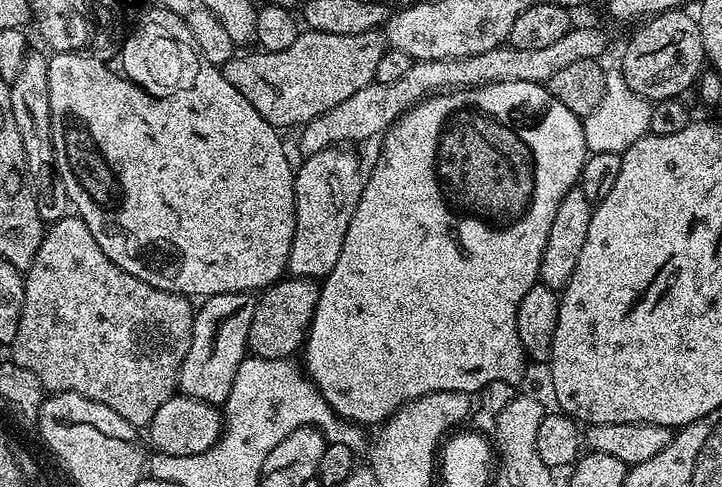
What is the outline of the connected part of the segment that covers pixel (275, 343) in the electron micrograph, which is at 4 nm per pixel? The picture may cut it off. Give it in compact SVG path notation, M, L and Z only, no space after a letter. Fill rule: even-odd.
M303 276L281 278L275 284L268 285L259 293L254 322L250 322L248 352L253 356L275 360L287 360L293 354L299 353L304 341L308 339L308 329L312 326L319 297L317 281L306 280Z

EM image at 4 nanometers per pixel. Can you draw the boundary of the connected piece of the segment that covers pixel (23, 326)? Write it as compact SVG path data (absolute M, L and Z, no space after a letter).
M69 214L63 216L61 220L47 225L42 242L38 246L38 254L34 254L34 262L26 270L22 314L18 322L18 334L14 334L14 342L10 346L10 352L12 352L10 360L17 363L18 366L32 370L49 393L77 392L94 402L102 402L102 406L110 406L110 410L114 410L114 414L122 414L122 418L126 418L126 422L130 422L138 430L144 430L154 418L154 414L158 414L162 402L177 395L182 358L186 358L186 350L190 350L192 341L193 315L194 304L189 297L150 286L146 282L142 282L142 278L114 266L114 262L110 262L110 258L106 258L106 254L102 254L102 246L98 246L98 242L94 242L94 234L90 234L86 222L82 222L80 217L75 214Z

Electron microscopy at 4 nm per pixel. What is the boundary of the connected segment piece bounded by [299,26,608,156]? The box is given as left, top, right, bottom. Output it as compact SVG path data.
M574 26L563 38L539 50L518 50L511 46L501 46L486 50L477 56L464 56L461 60L417 60L398 82L373 82L362 86L358 94L350 94L346 102L338 102L309 124L303 125L300 136L301 153L312 156L318 150L333 146L348 146L351 140L368 140L388 131L404 113L421 100L457 88L474 88L494 82L534 82L547 85L558 70L573 62L594 60L603 57L608 48L608 36L600 28L580 28Z

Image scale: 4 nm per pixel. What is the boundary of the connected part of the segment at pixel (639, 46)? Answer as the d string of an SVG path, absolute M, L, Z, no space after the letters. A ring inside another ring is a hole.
M673 10L651 17L640 26L624 48L622 71L626 86L650 102L683 97L683 92L697 83L706 68L699 19L688 10Z

